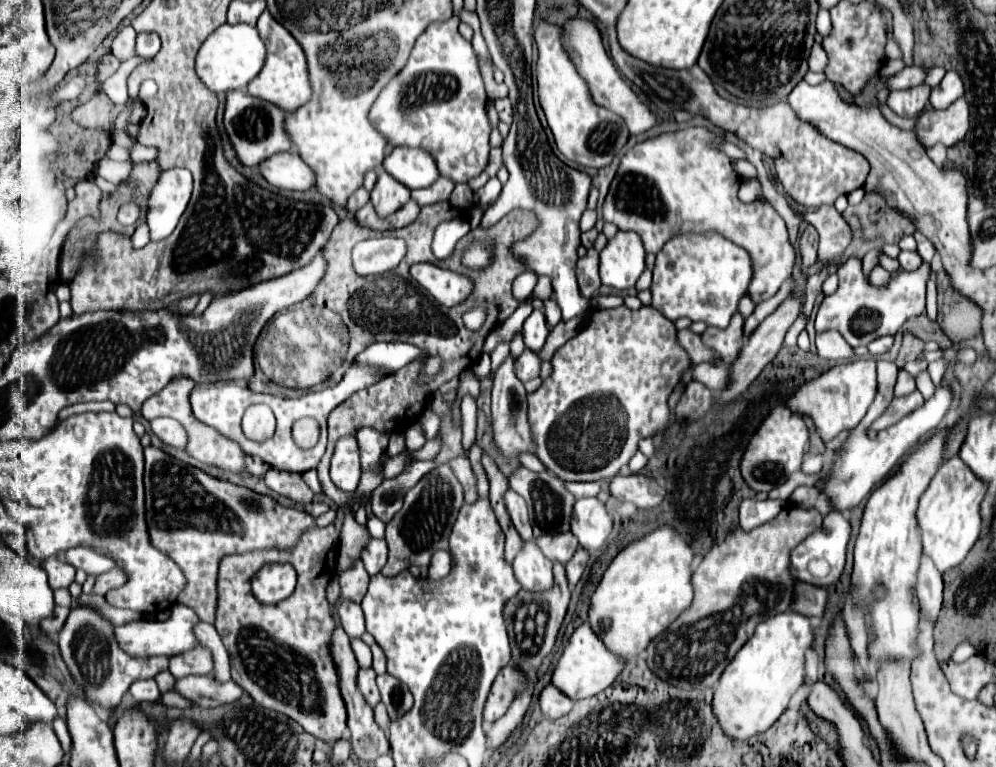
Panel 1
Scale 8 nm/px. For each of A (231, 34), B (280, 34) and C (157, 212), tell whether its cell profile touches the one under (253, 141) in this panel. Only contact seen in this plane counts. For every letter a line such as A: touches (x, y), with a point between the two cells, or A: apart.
A: touches (237, 89)
B: touches (268, 101)
C: apart

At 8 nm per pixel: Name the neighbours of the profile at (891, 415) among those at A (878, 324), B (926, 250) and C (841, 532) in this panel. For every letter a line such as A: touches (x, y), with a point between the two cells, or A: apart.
A: apart
B: apart
C: apart

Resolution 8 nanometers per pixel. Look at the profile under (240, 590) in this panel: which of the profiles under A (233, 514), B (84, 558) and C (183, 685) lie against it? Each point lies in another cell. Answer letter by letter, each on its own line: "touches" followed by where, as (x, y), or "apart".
A: touches (246, 551)
B: apart
C: touches (238, 685)

